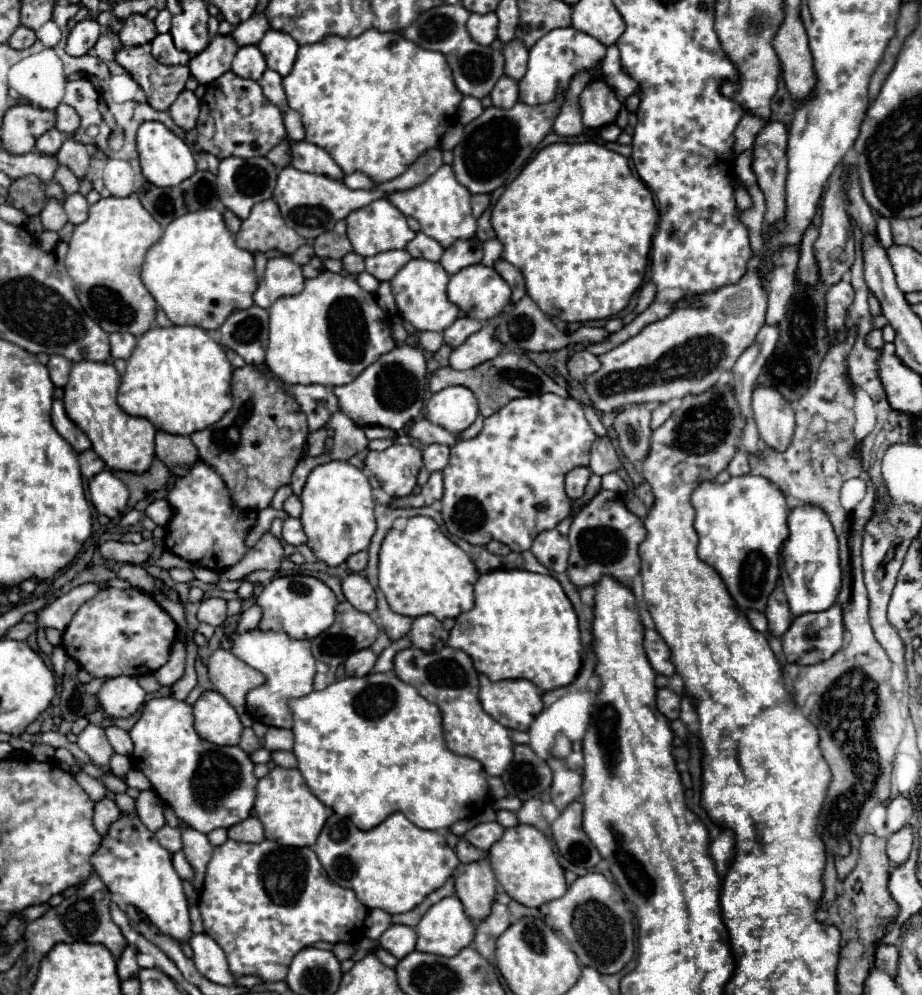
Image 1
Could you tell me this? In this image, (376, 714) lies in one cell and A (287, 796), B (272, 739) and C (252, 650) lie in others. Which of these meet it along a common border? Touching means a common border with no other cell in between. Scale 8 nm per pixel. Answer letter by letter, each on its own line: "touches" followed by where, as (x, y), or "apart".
A: touches (311, 791)
B: touches (293, 739)
C: touches (290, 708)

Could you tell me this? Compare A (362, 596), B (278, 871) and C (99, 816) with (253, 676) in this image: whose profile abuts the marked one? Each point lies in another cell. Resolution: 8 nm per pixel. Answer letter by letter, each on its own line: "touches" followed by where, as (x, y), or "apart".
A: apart
B: apart
C: apart

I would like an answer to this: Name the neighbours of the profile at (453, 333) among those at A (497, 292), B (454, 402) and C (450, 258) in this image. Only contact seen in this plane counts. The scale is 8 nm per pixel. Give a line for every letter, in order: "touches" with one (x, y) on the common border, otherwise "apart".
A: touches (475, 319)
B: apart
C: apart

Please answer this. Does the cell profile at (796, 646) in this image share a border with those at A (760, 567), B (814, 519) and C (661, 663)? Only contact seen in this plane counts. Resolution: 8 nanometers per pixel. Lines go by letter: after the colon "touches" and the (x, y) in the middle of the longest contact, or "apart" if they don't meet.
A: apart
B: touches (815, 612)
C: apart

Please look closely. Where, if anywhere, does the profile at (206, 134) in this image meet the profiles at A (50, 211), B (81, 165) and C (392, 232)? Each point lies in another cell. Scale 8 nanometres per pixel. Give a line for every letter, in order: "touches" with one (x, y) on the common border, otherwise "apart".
A: apart
B: apart
C: apart

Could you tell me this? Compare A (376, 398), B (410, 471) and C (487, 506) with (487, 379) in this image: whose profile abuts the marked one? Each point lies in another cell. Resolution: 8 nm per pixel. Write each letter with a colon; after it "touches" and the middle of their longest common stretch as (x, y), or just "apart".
A: touches (427, 383)
B: apart
C: touches (527, 396)

